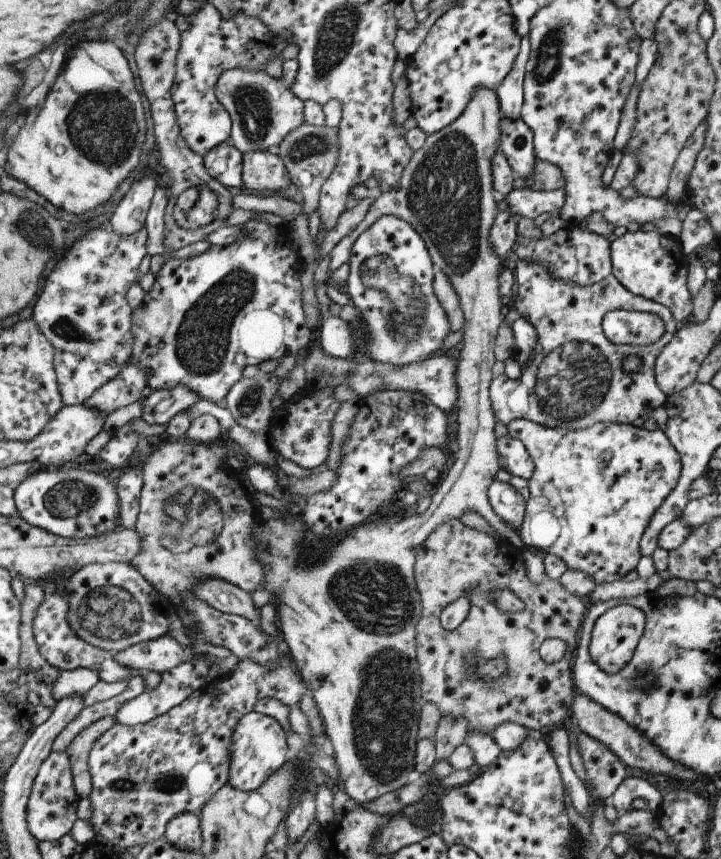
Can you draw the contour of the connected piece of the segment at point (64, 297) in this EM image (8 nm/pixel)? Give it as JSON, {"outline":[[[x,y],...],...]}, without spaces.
{"outline":[[[107,224],[89,230],[83,238],[74,240],[71,248],[53,264],[47,274],[40,294],[32,307],[31,318],[37,330],[47,338],[54,348],[52,364],[59,396],[63,406],[81,405],[99,386],[119,374],[131,358],[131,308],[125,300],[129,286],[135,283],[141,258],[147,254],[145,228],[135,234],[115,234]]]}

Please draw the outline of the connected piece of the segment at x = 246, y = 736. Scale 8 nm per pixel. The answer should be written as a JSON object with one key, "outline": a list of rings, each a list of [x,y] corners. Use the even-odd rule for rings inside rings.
{"outline":[[[251,711],[239,718],[231,732],[231,746],[229,746],[229,774],[227,784],[241,792],[251,793],[256,791],[277,768],[287,762],[288,746],[287,733],[281,725],[270,716]]]}

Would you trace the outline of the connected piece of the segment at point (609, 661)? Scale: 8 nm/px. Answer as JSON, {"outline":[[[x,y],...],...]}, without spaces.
{"outline":[[[621,604],[607,609],[593,623],[589,644],[589,658],[595,662],[605,674],[615,674],[627,669],[627,663],[633,656],[633,650],[639,642],[644,629],[644,614],[633,606]]]}

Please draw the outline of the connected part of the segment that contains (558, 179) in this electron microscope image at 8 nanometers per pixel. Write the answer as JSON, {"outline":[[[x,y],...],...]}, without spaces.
{"outline":[[[535,160],[533,172],[529,178],[514,175],[511,186],[515,190],[552,191],[564,188],[564,178],[561,171],[553,164]]]}

